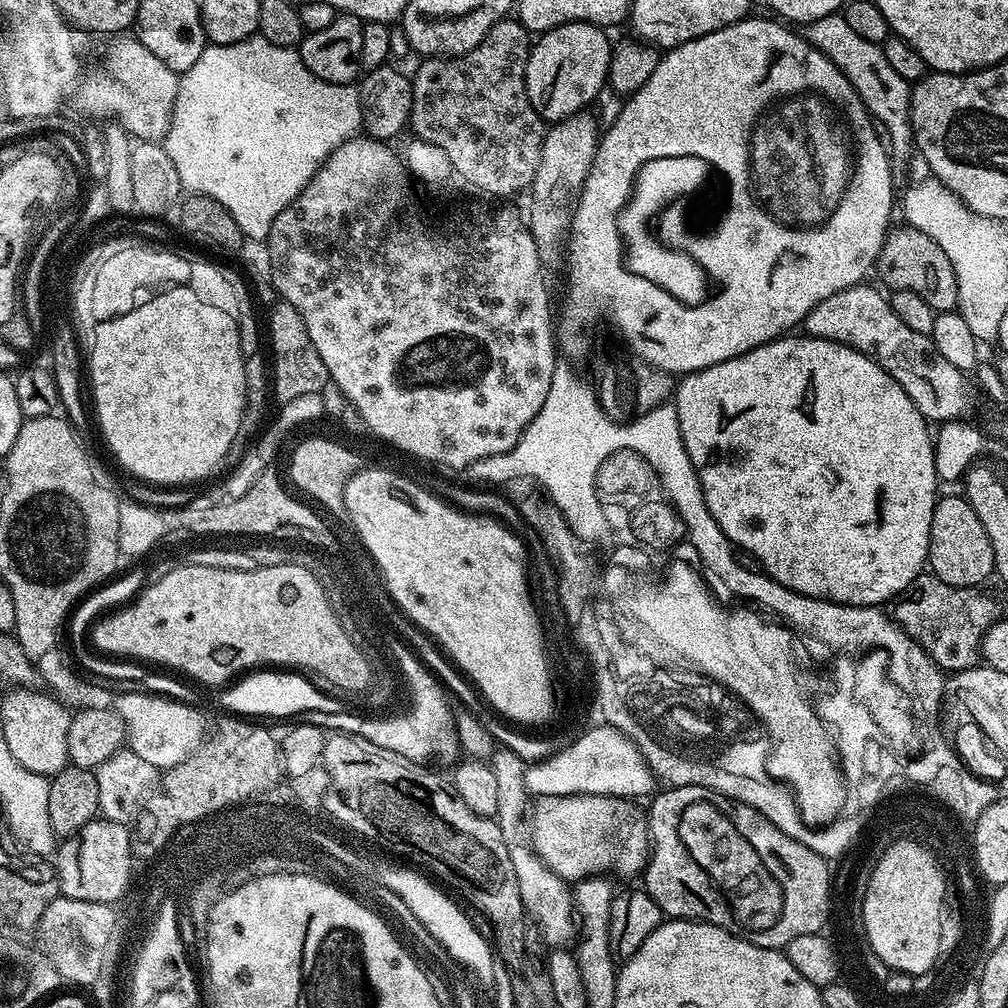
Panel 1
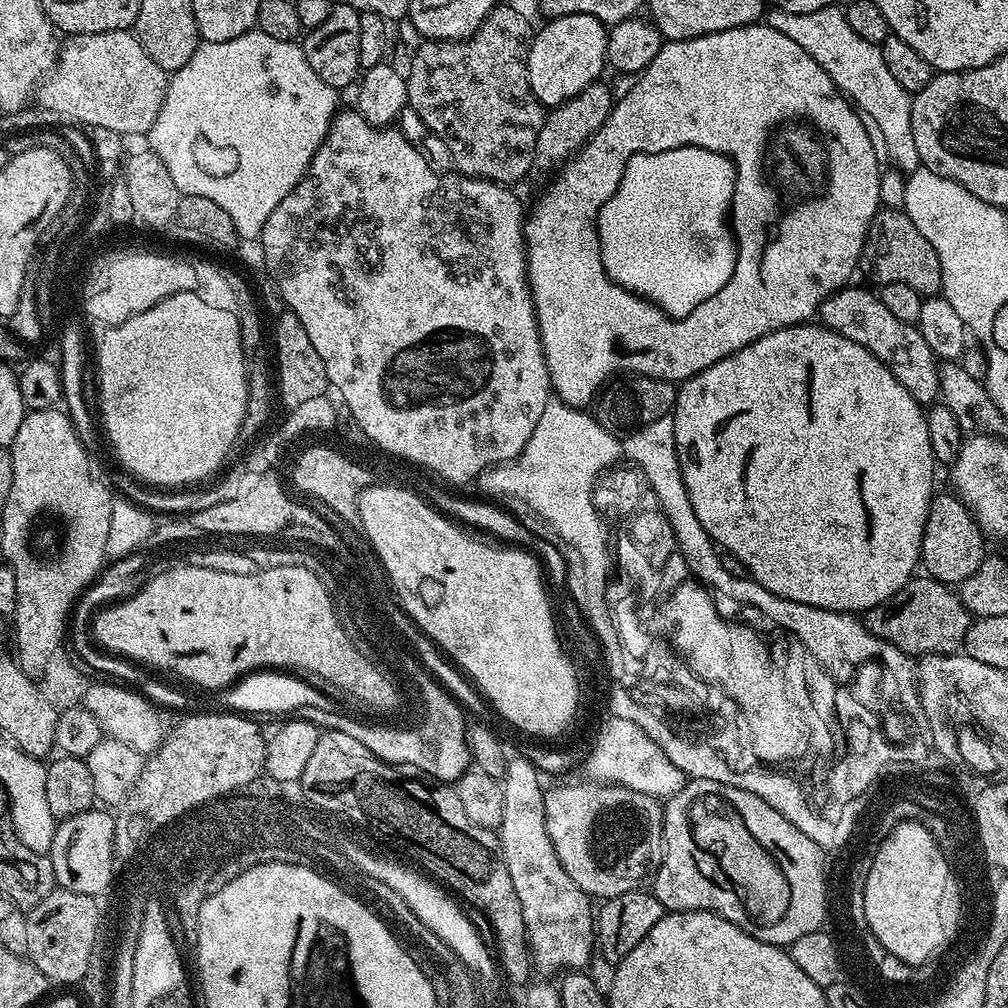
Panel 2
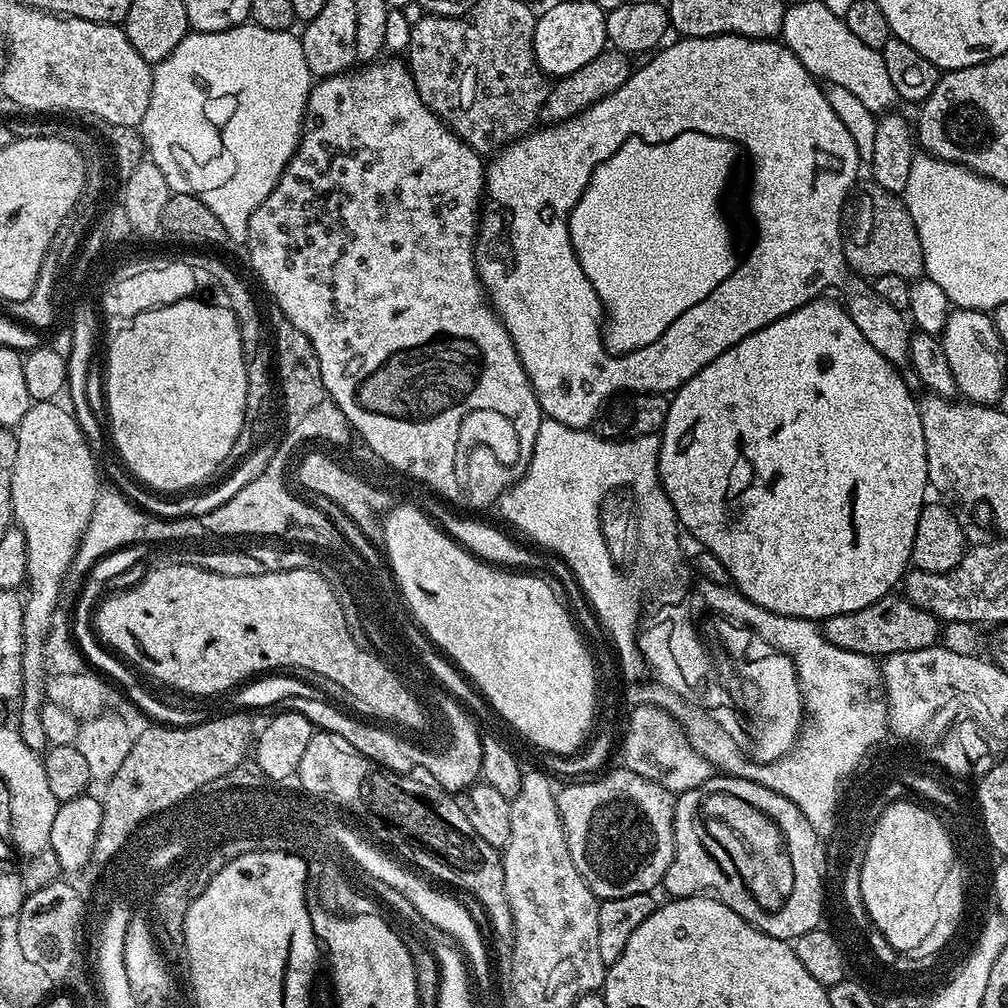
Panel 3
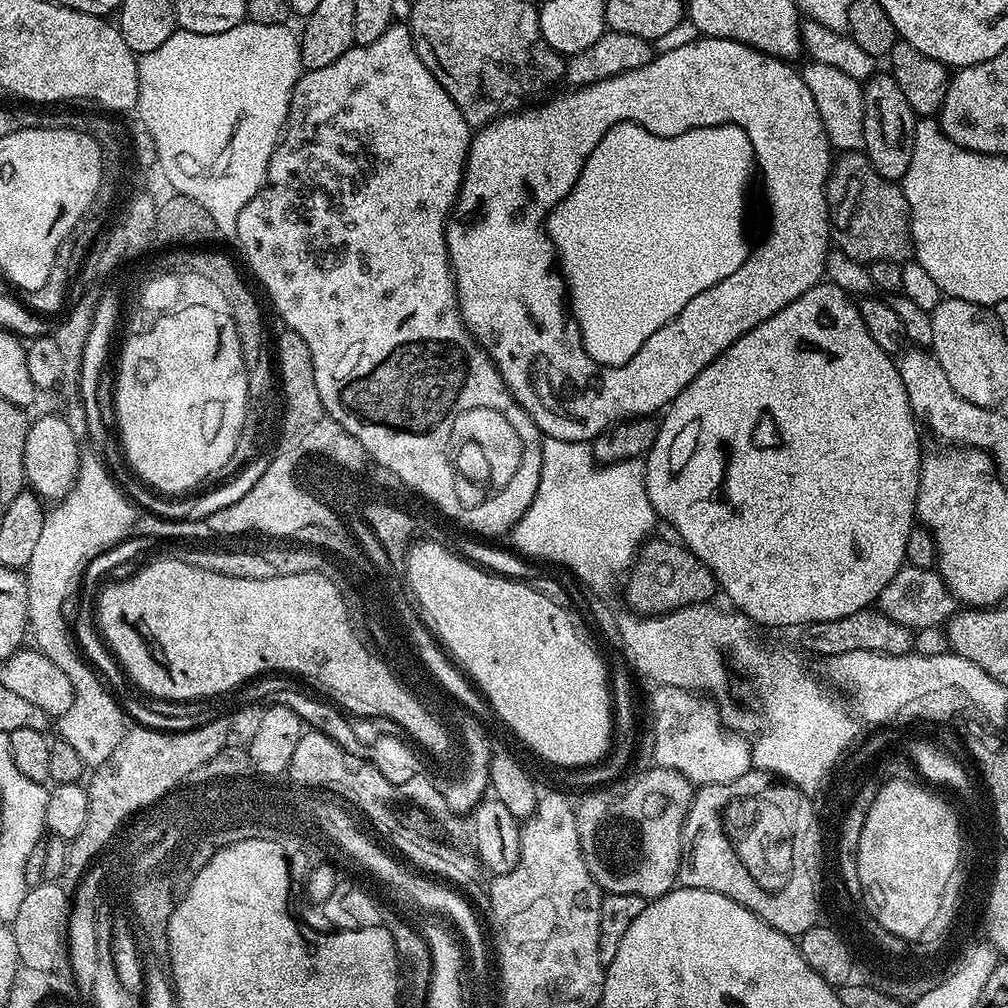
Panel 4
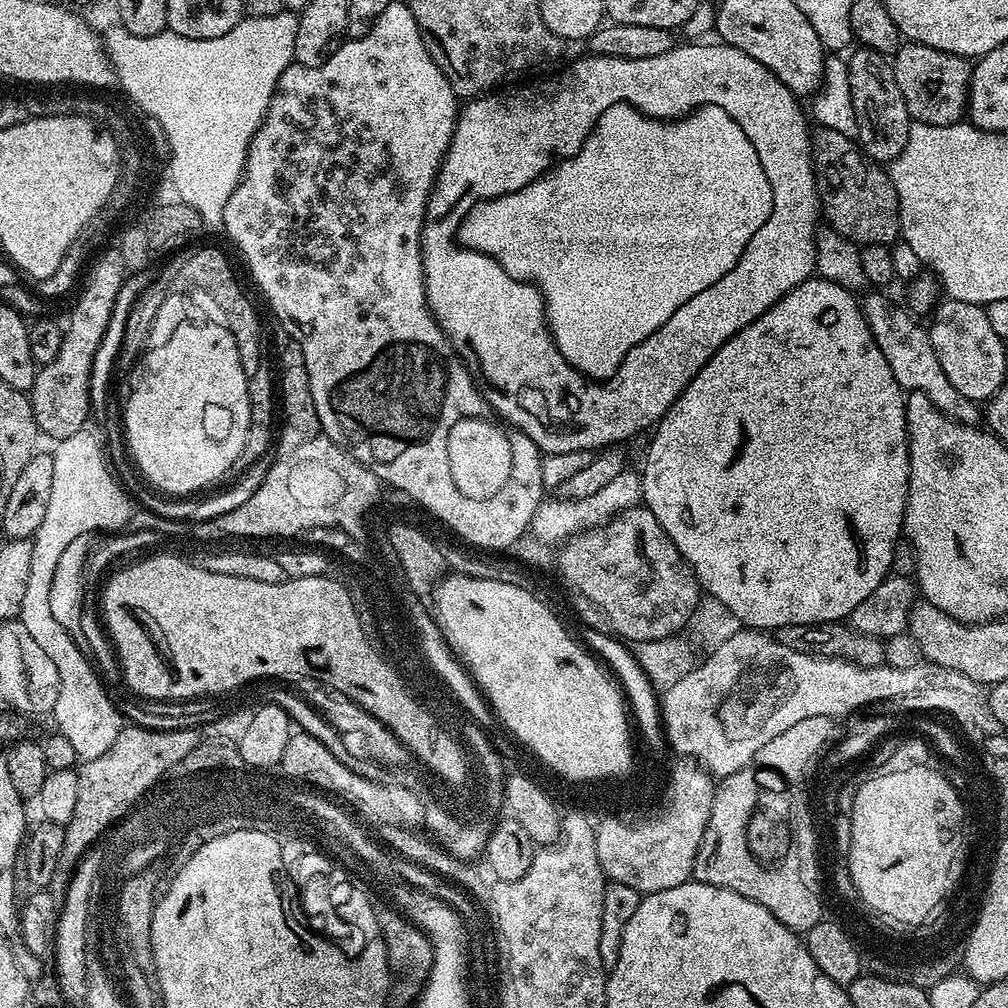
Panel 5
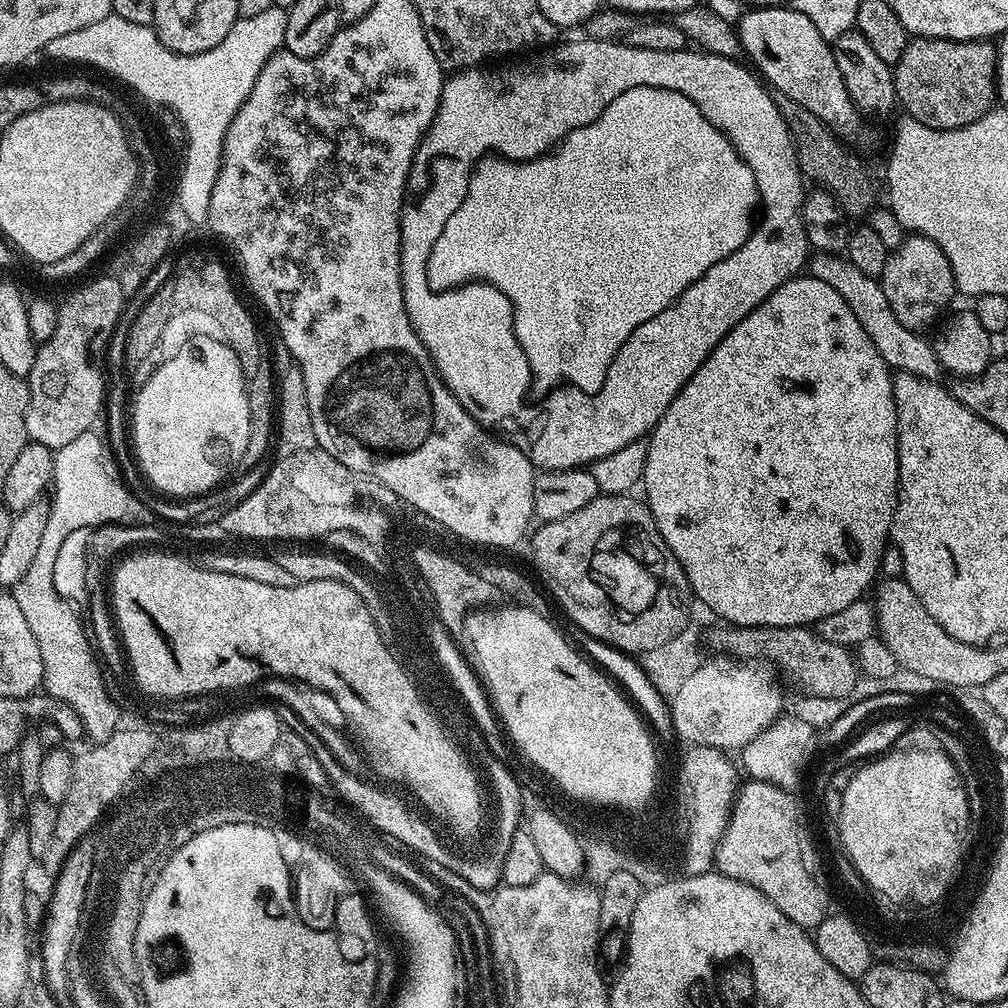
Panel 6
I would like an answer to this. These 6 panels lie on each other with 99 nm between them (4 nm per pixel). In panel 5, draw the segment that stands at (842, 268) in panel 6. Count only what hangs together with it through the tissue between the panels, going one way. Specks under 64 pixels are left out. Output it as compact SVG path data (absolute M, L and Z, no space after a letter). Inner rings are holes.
M872 290L868 297L863 297L862 307L864 317L870 326L872 336L878 342L878 350L886 354L886 362L890 362L890 370L894 370L894 378L900 384L905 393L921 392L934 402L934 406L942 414L946 414L952 420L963 424L979 425L982 420L982 412L977 401L963 397L949 381L938 357L931 345L929 329L920 325L915 315L903 307L895 308L888 304L884 296L879 296L879 291Z

